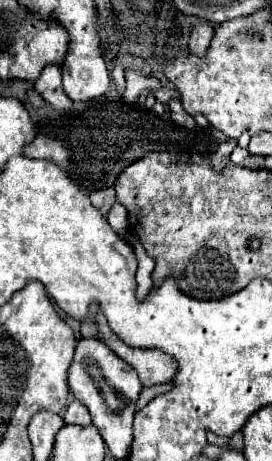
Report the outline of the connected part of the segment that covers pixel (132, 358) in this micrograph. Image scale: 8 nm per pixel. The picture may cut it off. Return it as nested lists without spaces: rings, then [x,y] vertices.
[[[97,312],[95,320],[97,320],[97,330],[99,330],[99,340],[137,370],[143,386],[173,382],[179,368],[177,368],[177,362],[169,354],[165,354],[163,350],[157,350],[157,348],[131,348],[131,346],[123,344],[109,330],[107,320],[101,312]]]

